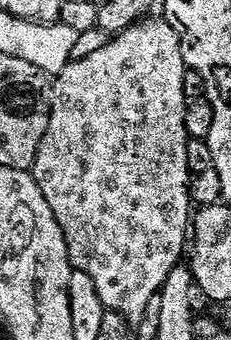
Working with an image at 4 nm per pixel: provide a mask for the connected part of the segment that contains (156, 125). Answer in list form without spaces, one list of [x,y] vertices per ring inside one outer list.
[[[143,19],[128,27],[122,33],[111,36],[105,47],[93,52],[86,59],[71,61],[62,73],[53,78],[54,98],[49,98],[48,131],[40,143],[40,151],[34,160],[34,181],[40,187],[44,199],[48,199],[48,207],[52,207],[52,215],[56,215],[56,223],[60,223],[60,231],[64,231],[64,239],[68,243],[70,264],[75,270],[86,273],[85,280],[93,285],[96,295],[102,300],[103,310],[118,312],[129,323],[137,323],[146,318],[148,303],[159,296],[172,271],[183,260],[182,252],[188,249],[188,234],[192,229],[192,202],[190,200],[190,182],[192,174],[188,167],[188,143],[186,136],[186,77],[188,70],[184,63],[184,55],[180,51],[180,39],[176,31],[165,19],[150,21]]]

